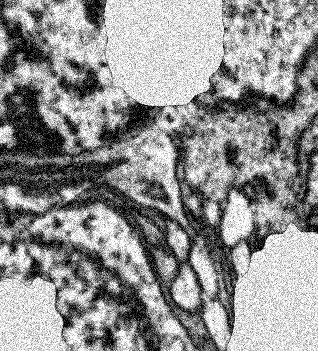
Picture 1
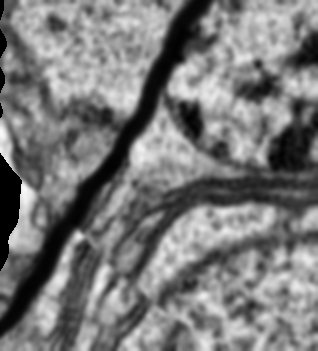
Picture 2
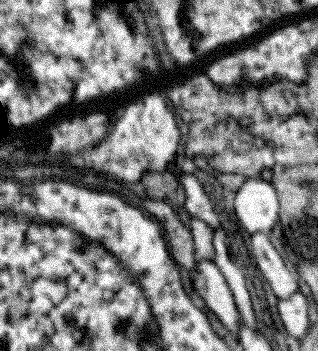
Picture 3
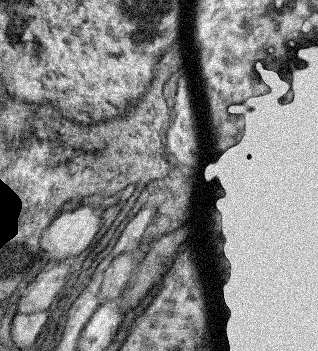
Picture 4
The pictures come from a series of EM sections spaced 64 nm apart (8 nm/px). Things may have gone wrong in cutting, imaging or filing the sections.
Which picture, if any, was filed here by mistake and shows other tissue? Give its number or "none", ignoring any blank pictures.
none

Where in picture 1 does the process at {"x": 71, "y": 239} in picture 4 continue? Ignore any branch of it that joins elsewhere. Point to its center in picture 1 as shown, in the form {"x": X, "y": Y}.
{"x": 237, "y": 223}

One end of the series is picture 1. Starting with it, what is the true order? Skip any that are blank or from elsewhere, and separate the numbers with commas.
1, 2, 3, 4

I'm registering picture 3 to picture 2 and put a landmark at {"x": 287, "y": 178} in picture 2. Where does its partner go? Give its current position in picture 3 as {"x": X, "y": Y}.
{"x": 35, "y": 158}

